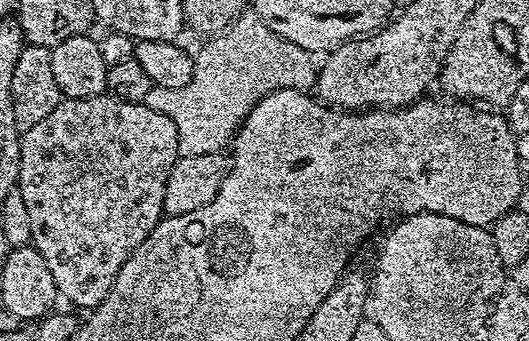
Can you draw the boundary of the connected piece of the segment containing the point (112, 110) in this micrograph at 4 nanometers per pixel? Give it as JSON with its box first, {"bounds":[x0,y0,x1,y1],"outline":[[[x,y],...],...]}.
{"bounds":[16,93,178,309],"outline":[[[116,93],[103,94],[80,95],[77,99],[64,99],[61,103],[56,104],[53,102],[43,112],[45,115],[41,119],[34,120],[28,128],[23,128],[20,131],[20,168],[16,174],[16,183],[22,201],[26,201],[26,214],[30,217],[31,246],[37,247],[42,253],[46,265],[50,265],[50,273],[54,273],[57,292],[63,298],[65,295],[70,302],[84,307],[83,309],[91,309],[101,299],[107,297],[108,290],[112,287],[112,283],[115,281],[118,272],[120,272],[120,267],[125,259],[147,237],[148,232],[160,222],[162,212],[166,207],[164,188],[168,168],[172,166],[172,160],[177,158],[178,155],[178,150],[176,151],[176,127],[178,128],[178,123],[171,114],[165,113],[152,105],[147,107],[144,103],[131,103],[128,100],[131,98],[121,97]]]}

